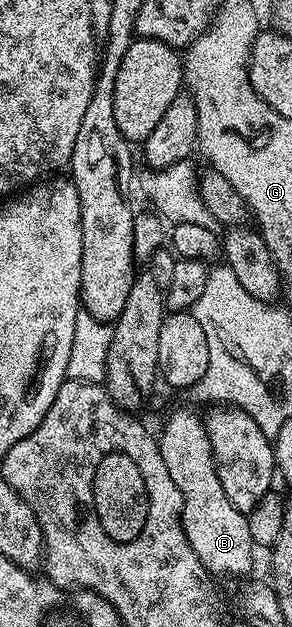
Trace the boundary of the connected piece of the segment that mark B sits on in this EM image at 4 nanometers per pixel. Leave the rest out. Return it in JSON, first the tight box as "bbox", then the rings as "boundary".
{"bbox":[159,411,255,576],"boundary":[[[177,411],[165,423],[165,432],[159,435],[163,461],[171,481],[179,485],[183,497],[181,524],[187,533],[195,557],[204,565],[210,576],[245,575],[253,567],[255,546],[248,528],[246,512],[235,509],[219,485],[217,463],[213,459],[213,450],[205,420],[193,411]]]}

